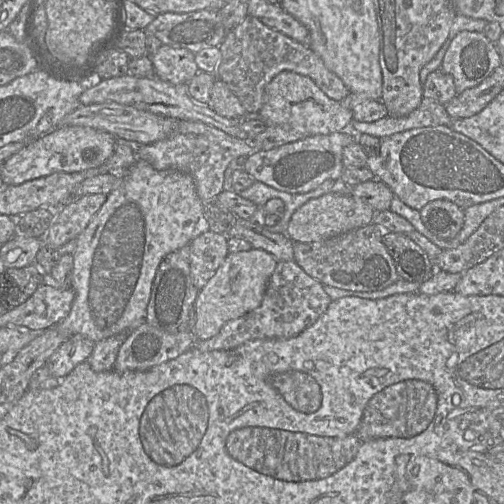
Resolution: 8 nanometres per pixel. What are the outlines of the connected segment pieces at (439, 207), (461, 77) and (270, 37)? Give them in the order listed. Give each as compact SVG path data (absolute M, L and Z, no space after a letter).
M445 199L427 203L420 214L427 229L441 239L454 238L462 229L465 218L461 207Z
M464 30L451 41L440 69L453 77L459 94L480 84L499 66L495 44L483 32Z
M250 15L228 31L219 45L219 50L221 59L214 74L237 96L248 113L260 111L266 85L283 71L310 77L329 98L335 101L342 101L350 93L342 79L330 71L321 57L310 47L271 29Z

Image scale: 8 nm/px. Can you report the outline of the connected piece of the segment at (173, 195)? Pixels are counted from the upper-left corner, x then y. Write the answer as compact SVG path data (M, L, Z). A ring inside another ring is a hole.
M138 158L129 169L121 173L121 177L121 184L107 194L107 199L100 210L92 218L86 229L75 239L76 249L73 253L74 269L72 280L72 288L75 291L75 298L69 314L54 326L59 333L67 339L74 335L81 334L97 343L104 338L131 331L145 322L147 305L150 299L153 281L161 261L169 253L188 245L197 232L205 231L202 217L206 204L198 197L193 178L190 175L176 170L156 170L147 161Z

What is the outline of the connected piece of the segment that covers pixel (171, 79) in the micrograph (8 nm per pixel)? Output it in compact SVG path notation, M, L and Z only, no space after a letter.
M162 44L150 56L155 75L172 84L187 85L201 71L195 62L195 53L185 48Z

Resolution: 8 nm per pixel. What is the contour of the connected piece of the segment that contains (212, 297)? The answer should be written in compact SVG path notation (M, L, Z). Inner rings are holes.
M262 249L228 253L214 275L198 291L194 303L194 323L192 332L195 338L206 340L216 335L229 320L239 318L257 308L263 299L269 278L278 260Z

